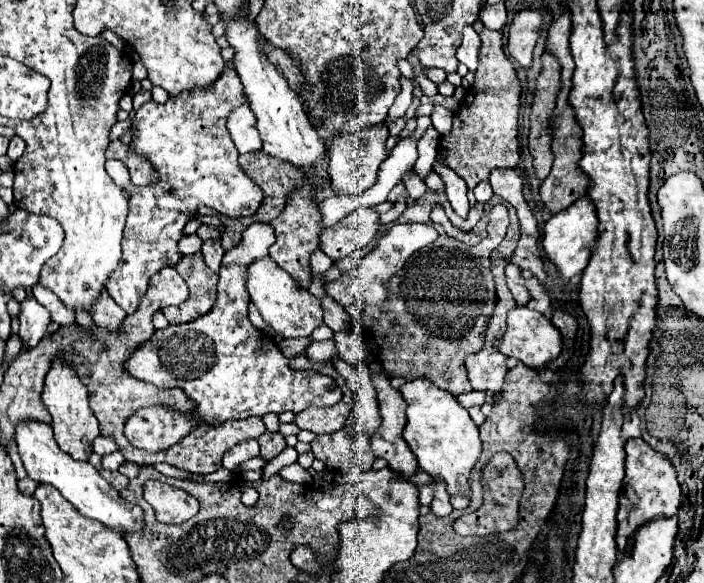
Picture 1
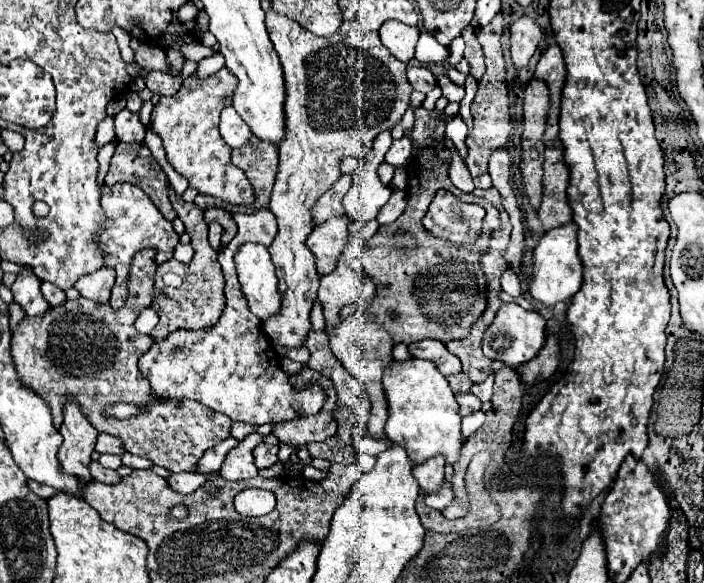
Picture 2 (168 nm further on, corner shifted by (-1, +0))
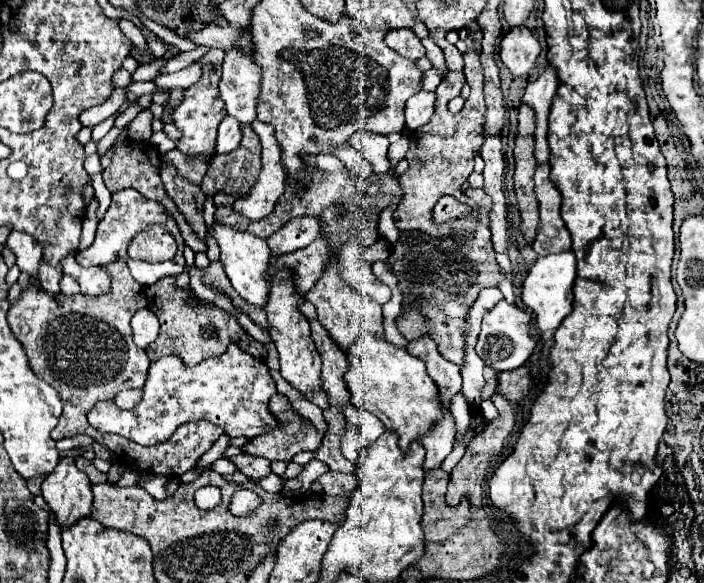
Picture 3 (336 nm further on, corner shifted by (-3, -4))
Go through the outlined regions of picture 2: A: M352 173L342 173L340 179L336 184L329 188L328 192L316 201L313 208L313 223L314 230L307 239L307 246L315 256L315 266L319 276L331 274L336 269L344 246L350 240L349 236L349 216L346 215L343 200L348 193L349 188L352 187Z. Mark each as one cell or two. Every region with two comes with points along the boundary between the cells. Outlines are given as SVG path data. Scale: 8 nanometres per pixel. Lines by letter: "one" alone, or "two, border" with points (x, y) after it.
A: two, border (345, 213), (329, 217), (315, 225)

